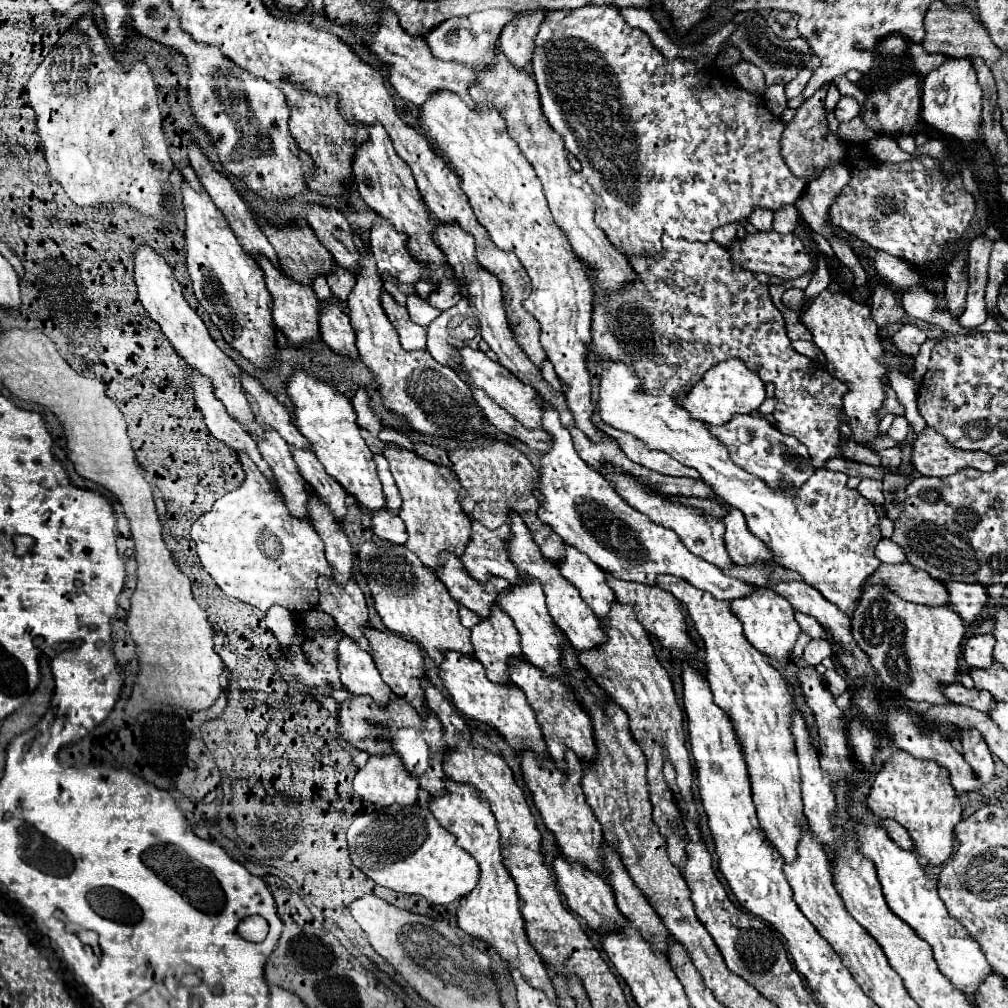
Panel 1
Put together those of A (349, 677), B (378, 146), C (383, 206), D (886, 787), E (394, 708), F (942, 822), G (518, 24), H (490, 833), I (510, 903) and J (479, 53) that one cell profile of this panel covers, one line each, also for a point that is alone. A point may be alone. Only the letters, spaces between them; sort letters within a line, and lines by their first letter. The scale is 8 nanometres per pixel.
A
B C
D F
E
G
H I
J

